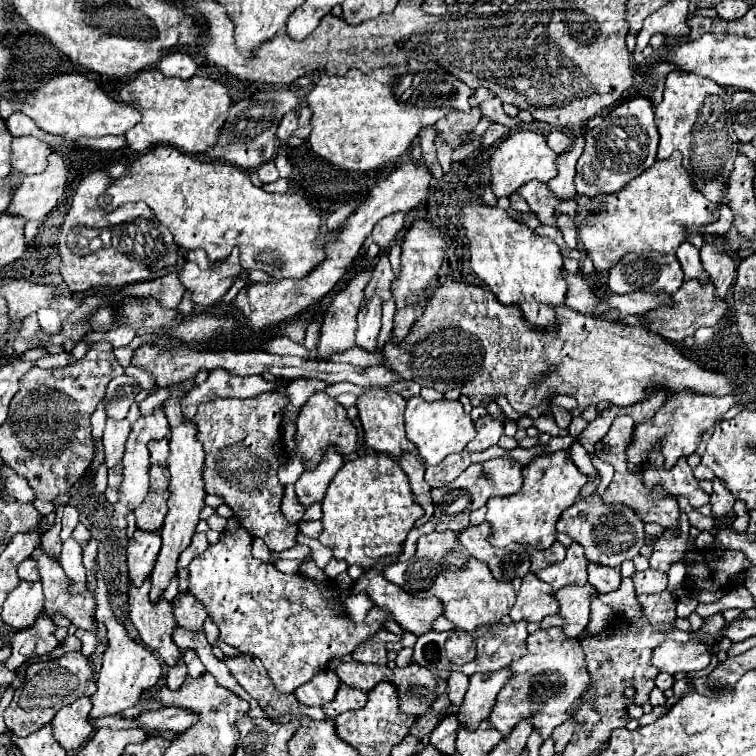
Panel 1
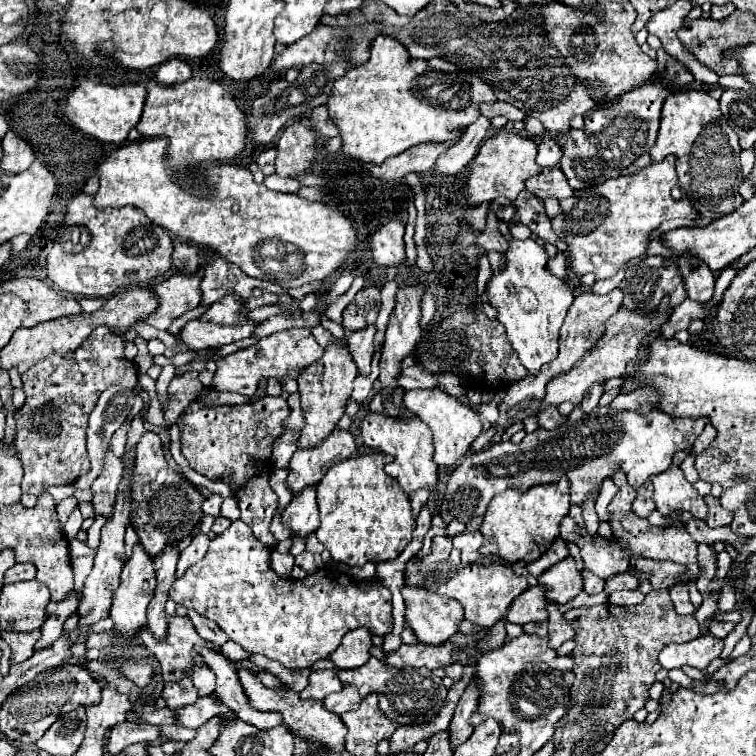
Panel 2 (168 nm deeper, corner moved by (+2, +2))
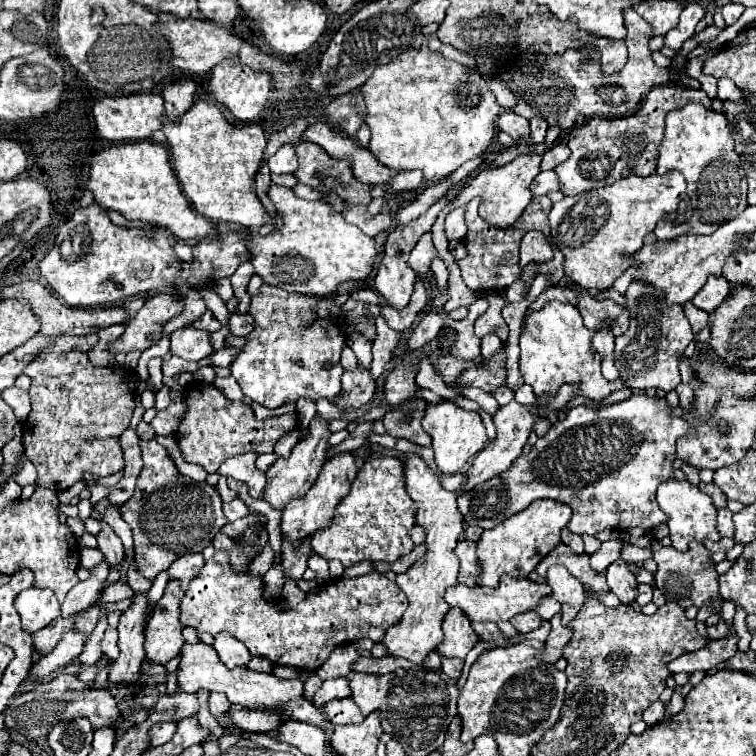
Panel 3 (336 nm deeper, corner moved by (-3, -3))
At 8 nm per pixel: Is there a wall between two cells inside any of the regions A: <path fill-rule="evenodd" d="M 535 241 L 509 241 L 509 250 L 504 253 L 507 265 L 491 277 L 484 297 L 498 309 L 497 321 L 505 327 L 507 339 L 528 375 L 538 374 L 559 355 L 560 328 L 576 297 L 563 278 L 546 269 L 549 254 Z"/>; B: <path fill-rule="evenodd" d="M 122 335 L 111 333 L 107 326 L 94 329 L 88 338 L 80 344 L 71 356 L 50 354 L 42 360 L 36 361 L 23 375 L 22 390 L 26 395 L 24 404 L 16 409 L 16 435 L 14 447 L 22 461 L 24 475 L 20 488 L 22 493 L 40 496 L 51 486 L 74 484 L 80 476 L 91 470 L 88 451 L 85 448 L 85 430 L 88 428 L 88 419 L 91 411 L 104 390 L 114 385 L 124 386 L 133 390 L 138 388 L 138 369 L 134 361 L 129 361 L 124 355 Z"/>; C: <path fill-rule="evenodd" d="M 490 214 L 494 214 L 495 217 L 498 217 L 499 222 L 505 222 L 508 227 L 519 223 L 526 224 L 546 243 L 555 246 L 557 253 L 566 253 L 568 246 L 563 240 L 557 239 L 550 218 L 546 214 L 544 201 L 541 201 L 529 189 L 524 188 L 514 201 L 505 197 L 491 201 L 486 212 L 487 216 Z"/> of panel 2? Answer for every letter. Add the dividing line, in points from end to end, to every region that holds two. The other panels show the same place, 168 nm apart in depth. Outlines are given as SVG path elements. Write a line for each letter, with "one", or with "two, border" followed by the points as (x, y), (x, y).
A: one
B: one
C: one

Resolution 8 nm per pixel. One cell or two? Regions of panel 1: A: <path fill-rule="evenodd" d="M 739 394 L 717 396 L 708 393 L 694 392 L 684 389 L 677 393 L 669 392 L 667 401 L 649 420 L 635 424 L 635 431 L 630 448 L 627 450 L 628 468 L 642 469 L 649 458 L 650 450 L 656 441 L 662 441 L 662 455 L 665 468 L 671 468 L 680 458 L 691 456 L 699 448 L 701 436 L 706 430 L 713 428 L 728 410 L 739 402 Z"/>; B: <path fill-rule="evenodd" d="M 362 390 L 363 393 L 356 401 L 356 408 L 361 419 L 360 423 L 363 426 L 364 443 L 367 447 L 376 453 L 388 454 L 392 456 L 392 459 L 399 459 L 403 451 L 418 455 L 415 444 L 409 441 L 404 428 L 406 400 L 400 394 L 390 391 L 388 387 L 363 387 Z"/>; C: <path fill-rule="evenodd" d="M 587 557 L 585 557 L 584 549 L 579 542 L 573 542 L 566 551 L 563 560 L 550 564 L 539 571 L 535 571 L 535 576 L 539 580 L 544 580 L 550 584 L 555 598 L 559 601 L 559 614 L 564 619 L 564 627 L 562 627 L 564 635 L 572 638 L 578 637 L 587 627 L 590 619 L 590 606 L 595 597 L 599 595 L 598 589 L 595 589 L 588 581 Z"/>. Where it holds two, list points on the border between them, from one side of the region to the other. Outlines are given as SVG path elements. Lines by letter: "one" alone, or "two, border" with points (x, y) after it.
A: one
B: one
C: two, border (588, 581), (582, 584), (567, 583), (554, 593)

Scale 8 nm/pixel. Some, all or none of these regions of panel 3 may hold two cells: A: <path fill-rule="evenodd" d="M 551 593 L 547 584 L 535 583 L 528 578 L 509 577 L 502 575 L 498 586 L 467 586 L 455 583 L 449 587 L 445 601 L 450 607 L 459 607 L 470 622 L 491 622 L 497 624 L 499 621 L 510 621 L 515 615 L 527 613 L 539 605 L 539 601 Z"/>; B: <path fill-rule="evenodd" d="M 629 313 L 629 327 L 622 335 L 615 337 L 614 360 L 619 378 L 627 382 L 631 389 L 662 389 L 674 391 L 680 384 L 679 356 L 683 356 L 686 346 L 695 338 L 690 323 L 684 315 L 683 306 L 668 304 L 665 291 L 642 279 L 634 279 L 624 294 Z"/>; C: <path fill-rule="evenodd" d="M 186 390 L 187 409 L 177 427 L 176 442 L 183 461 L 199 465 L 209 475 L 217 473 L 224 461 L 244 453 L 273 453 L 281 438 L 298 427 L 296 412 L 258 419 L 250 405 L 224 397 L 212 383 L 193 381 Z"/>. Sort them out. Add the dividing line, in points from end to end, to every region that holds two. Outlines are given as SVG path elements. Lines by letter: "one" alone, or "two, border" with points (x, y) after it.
A: one
B: one
C: one

